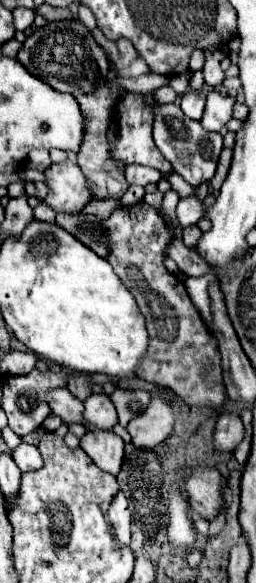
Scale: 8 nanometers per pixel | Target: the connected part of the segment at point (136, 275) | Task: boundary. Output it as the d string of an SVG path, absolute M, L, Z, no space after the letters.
M138 202L134 206L118 208L108 220L98 220L92 214L56 214L56 224L112 264L120 282L132 292L142 316L146 318L150 346L136 368L136 376L170 388L188 406L218 408L224 402L226 392L216 338L202 322L186 288L180 288L178 278L164 268L166 246L172 242L172 230L166 226L162 214L146 202Z

